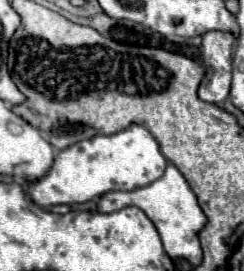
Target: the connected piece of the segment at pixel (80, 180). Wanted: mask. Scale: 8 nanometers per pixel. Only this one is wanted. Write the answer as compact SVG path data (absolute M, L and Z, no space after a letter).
M132 124L130 128L112 136L94 136L60 150L46 176L26 182L26 194L42 208L58 204L82 204L112 190L134 190L146 186L164 174L166 164L168 160L160 152L152 134L146 128Z

